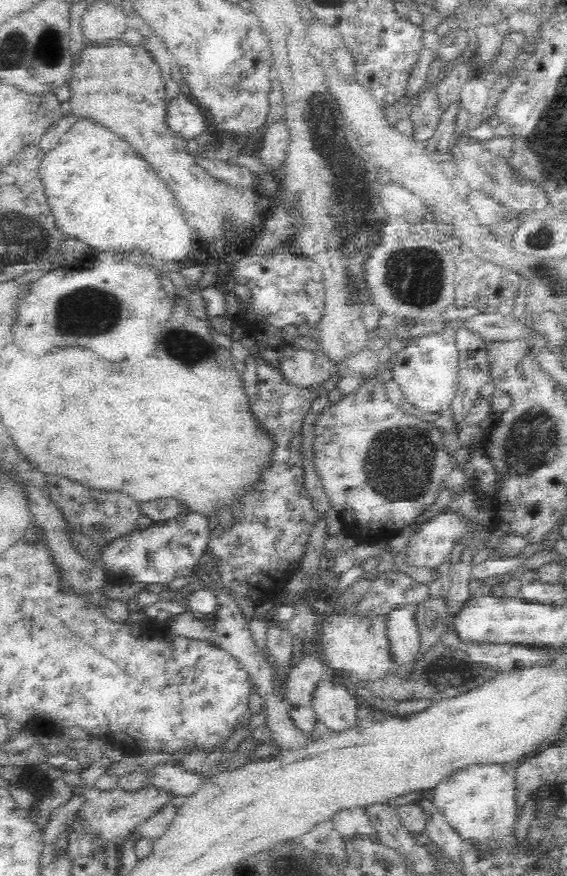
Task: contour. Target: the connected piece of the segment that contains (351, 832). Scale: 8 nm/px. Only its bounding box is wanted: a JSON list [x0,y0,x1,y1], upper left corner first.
[330,808,379,842]

